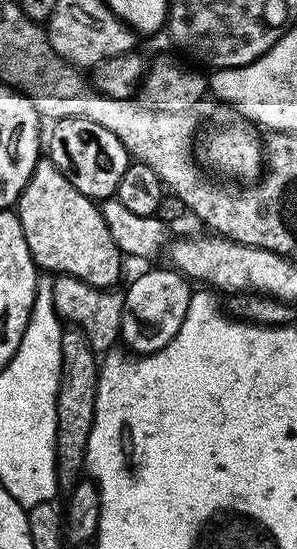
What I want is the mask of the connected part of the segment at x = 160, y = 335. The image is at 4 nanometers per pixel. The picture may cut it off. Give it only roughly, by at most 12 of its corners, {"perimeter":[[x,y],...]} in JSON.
{"perimeter":[[149,270],[123,297],[121,342],[144,356],[171,344],[193,290]]}

